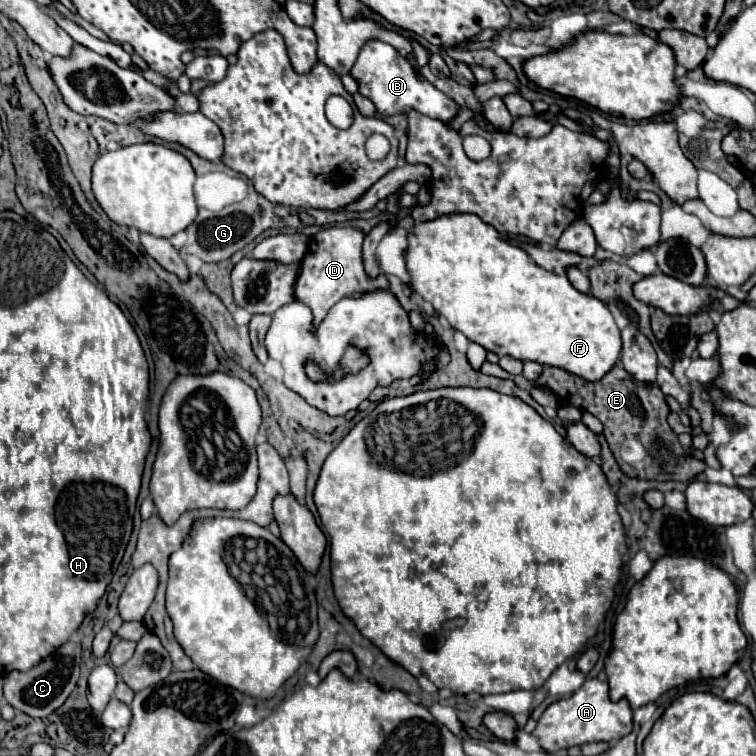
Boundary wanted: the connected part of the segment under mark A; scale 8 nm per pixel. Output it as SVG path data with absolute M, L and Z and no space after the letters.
M586 679L584 685L556 703L552 703L540 717L534 737L540 747L548 753L556 753L560 749L568 749L572 745L584 745L592 741L614 741L622 739L632 731L632 709L626 699L612 701L608 697L608 683L600 679Z

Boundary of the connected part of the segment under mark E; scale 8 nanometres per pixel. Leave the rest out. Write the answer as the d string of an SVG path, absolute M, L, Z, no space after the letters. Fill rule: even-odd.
M546 365L544 373L538 377L536 385L552 389L560 401L572 403L572 405L580 407L582 411L590 411L594 417L598 417L604 425L604 437L606 437L620 469L630 477L658 479L658 481L670 481L670 479L672 481L690 481L690 479L696 479L696 475L700 475L706 469L704 461L694 459L692 455L688 455L682 449L676 433L670 429L670 425L666 421L670 409L664 401L664 393L660 391L660 387L654 383L652 385L636 383L622 367L614 367L604 379L590 383L564 369ZM628 437L638 439L646 449L646 459L640 465L628 465L620 459L620 439L628 439Z

